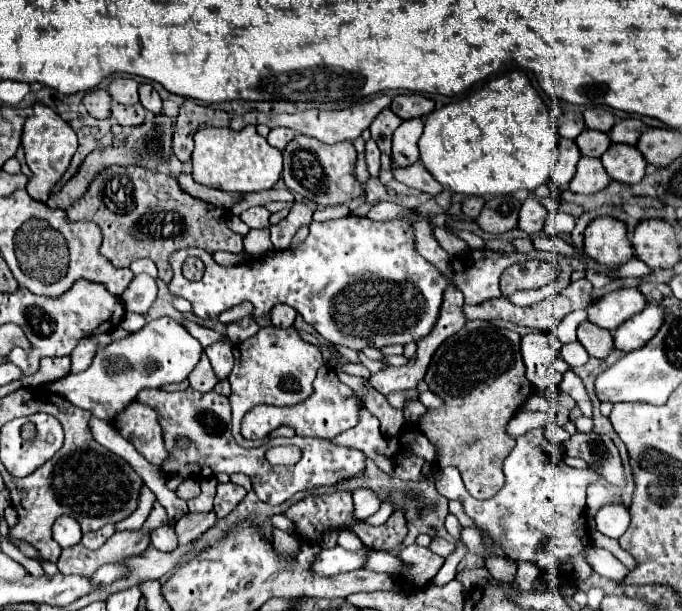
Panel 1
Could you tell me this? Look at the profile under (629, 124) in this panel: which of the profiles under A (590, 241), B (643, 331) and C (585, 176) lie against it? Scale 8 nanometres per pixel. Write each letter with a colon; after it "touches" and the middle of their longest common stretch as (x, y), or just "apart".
A: apart
B: apart
C: apart

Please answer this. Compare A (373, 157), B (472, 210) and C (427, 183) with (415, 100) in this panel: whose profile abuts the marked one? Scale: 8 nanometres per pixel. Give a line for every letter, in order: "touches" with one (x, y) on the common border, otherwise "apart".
A: apart
B: apart
C: apart

